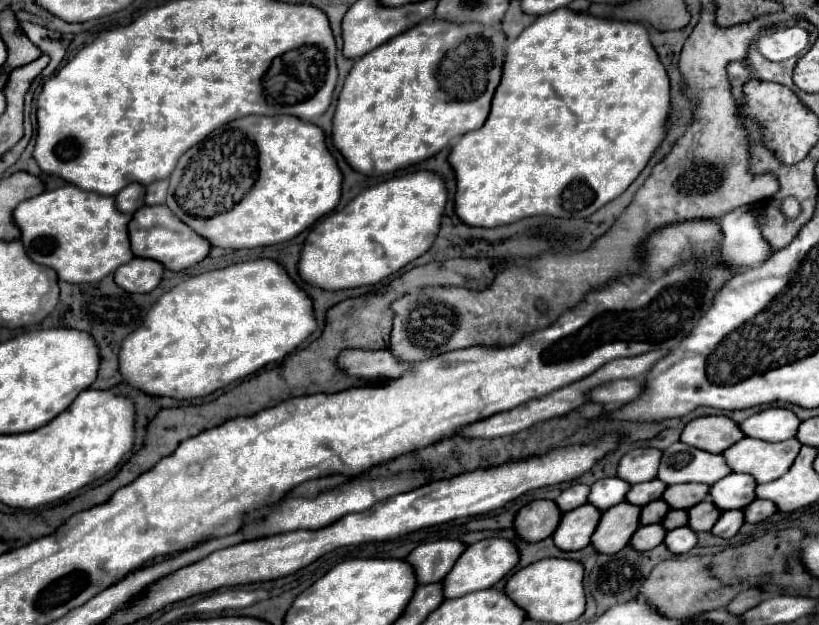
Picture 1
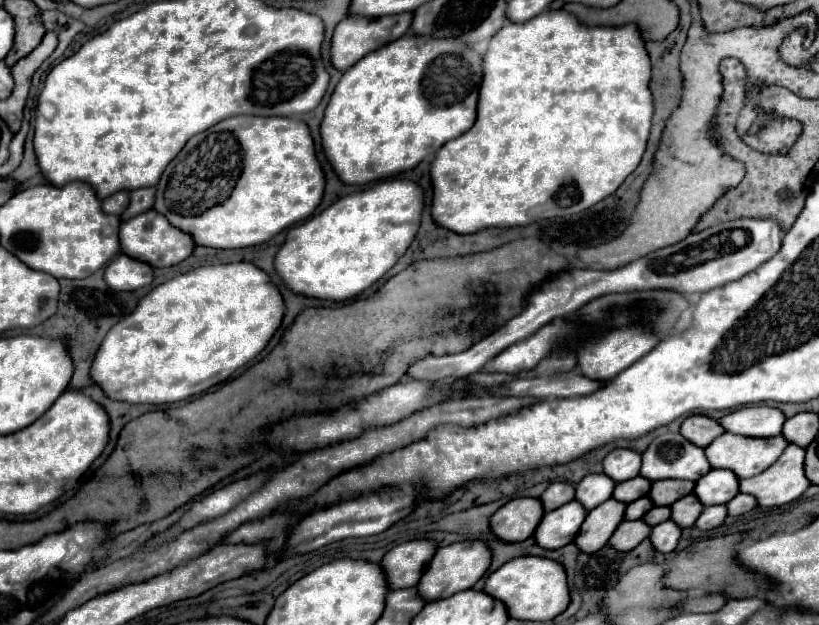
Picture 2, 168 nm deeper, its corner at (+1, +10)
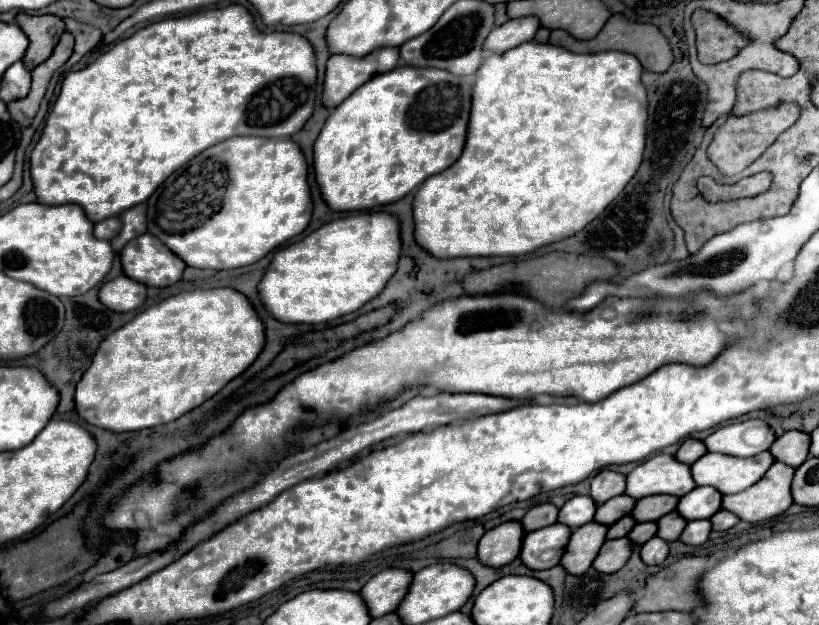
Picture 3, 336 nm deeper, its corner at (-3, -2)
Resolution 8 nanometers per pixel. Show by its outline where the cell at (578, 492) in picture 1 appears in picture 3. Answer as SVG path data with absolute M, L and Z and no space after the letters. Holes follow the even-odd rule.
M545 502L545 504L539 504L539 506L531 508L521 522L523 522L525 532L533 532L533 530L555 524L557 516L559 516L559 508L555 504L551 504L551 502Z

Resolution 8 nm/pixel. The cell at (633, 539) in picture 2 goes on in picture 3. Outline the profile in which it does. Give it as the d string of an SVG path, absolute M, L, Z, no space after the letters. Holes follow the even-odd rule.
M627 536L617 538L617 540L607 540L603 544L603 548L599 550L593 566L599 572L613 574L613 572L621 570L627 564L627 560L631 558L631 554L633 554L633 542Z

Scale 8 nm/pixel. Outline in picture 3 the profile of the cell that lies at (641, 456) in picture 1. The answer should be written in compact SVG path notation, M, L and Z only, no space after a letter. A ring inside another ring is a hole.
M601 470L591 480L591 498L597 504L603 504L613 496L623 494L625 488L627 488L627 476L625 474L619 474L615 470Z

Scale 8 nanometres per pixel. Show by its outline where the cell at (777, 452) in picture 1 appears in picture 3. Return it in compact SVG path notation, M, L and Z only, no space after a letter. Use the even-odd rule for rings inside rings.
M709 452L691 464L691 472L697 486L715 486L721 494L737 494L759 482L773 462L771 452L761 452L753 458Z

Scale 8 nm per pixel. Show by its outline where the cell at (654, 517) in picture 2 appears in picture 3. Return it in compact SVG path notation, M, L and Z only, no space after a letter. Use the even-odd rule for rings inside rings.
M643 522L643 524L637 524L637 526L629 532L629 538L631 538L635 544L645 544L645 542L651 540L655 534L657 534L657 524L655 524L655 522Z

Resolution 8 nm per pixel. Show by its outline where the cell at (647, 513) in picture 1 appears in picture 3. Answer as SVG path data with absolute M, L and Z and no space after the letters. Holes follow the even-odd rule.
M625 516L623 520L617 520L615 524L609 526L609 538L623 538L623 536L627 536L633 530L635 524L637 522L635 522L633 516Z

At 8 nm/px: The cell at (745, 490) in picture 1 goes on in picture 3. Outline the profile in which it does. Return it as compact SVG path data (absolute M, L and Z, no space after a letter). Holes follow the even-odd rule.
M697 486L695 492L689 492L681 498L679 508L681 516L687 520L701 520L711 518L723 508L723 494L713 486Z

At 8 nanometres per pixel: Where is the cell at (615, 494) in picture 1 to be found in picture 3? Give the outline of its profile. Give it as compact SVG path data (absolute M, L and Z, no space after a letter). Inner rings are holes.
M573 496L559 512L559 522L579 528L583 524L589 524L595 518L597 502L591 496Z

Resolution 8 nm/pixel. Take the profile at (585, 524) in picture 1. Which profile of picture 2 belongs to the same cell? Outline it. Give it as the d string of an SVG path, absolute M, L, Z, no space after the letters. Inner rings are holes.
M571 500L557 510L545 512L545 518L539 522L539 528L535 528L533 534L535 544L545 550L557 550L573 542L585 516L587 512L577 500Z

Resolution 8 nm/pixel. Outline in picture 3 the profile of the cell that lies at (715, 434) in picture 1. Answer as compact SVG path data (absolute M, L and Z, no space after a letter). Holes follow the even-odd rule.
M689 438L689 440L685 440L685 442L681 444L677 456L679 456L679 460L683 460L685 464L693 464L693 462L697 462L697 460L699 460L703 454L707 454L707 452L709 452L709 450L707 450L707 446L705 446L701 440Z

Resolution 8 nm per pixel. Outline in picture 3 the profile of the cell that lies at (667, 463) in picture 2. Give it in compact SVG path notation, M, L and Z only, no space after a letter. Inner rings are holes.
M655 454L627 476L625 494L635 500L653 494L673 494L681 498L693 488L697 488L697 484L689 464L679 462L673 454Z

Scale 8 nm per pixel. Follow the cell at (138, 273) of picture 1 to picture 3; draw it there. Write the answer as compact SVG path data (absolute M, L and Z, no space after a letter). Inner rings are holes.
M125 274L105 282L99 290L99 300L115 312L129 312L139 308L145 302L145 296L147 286Z

